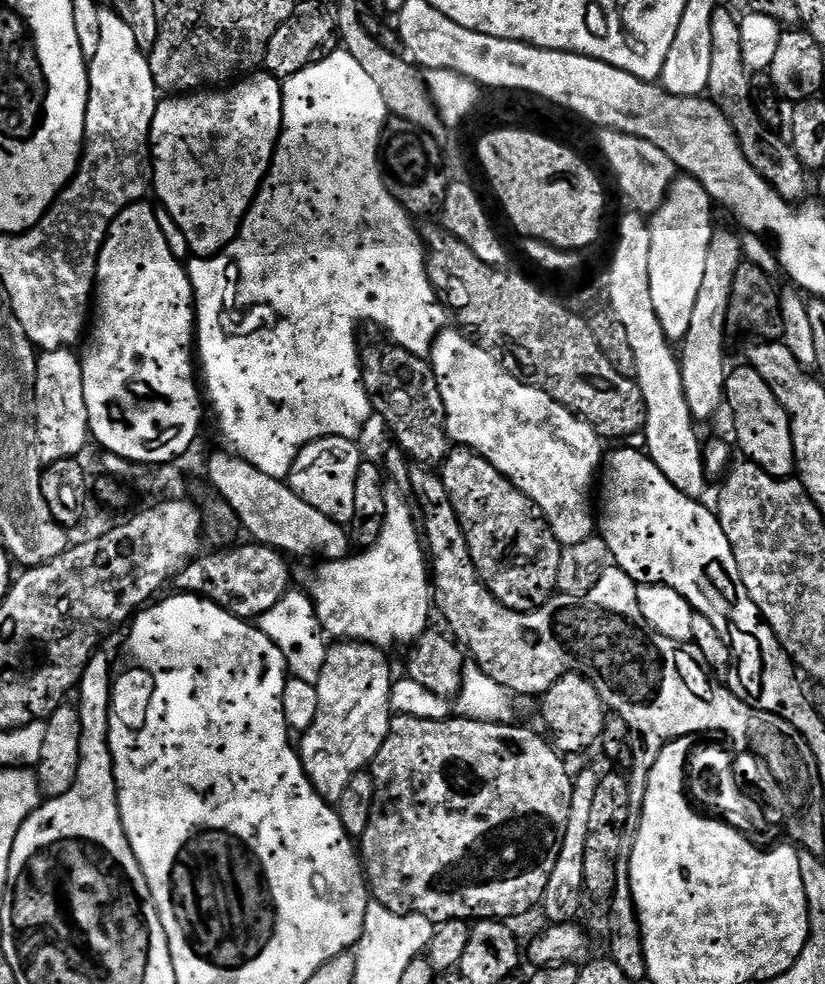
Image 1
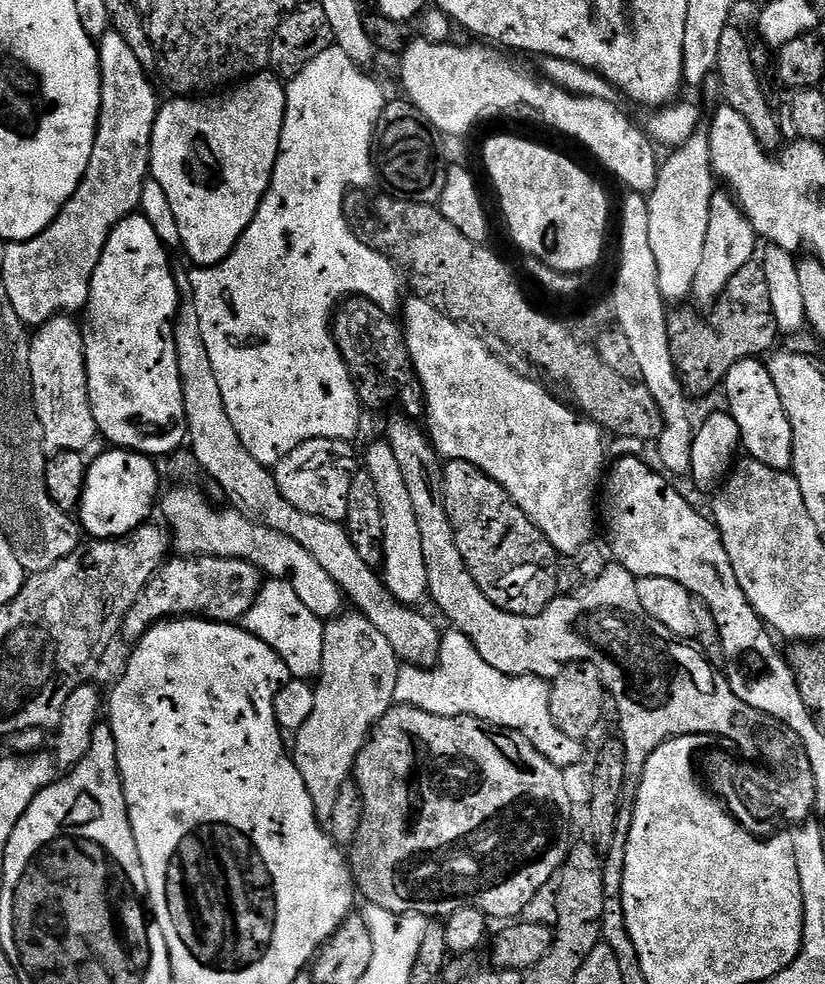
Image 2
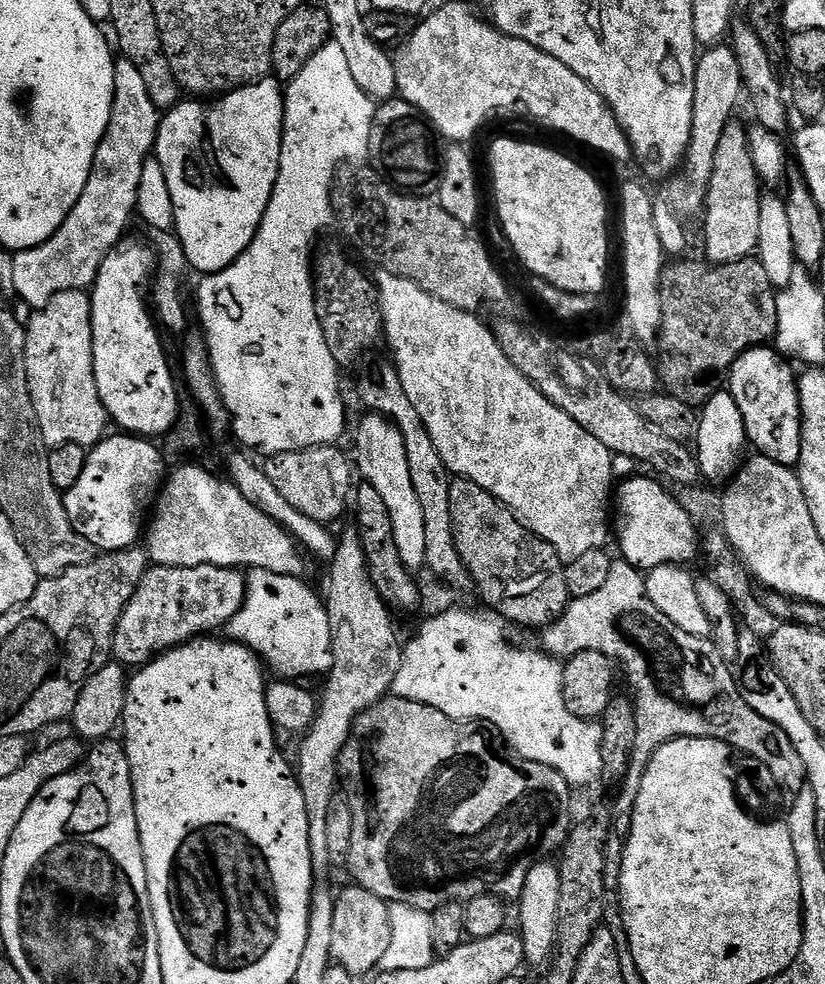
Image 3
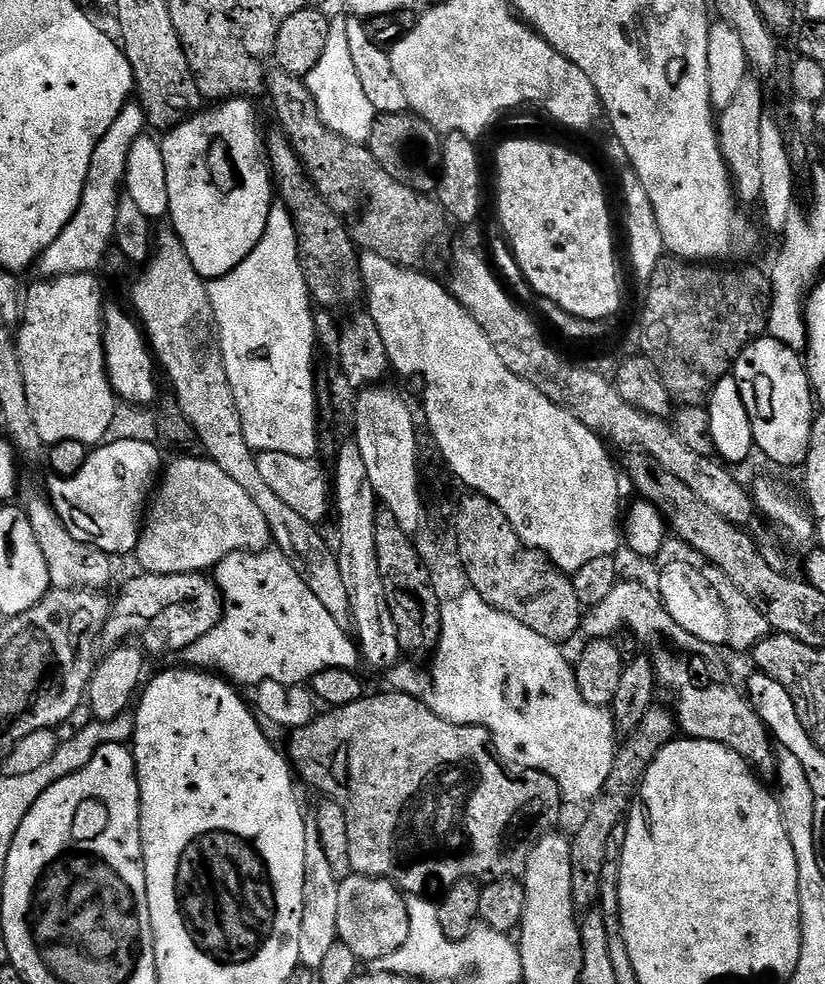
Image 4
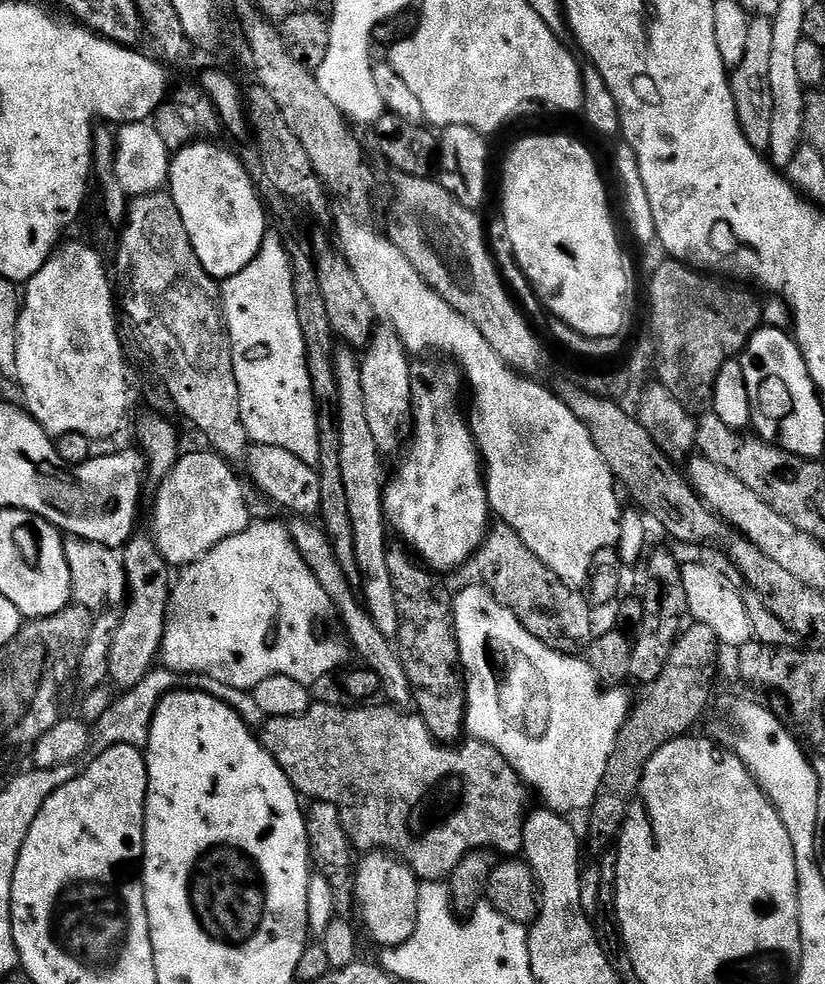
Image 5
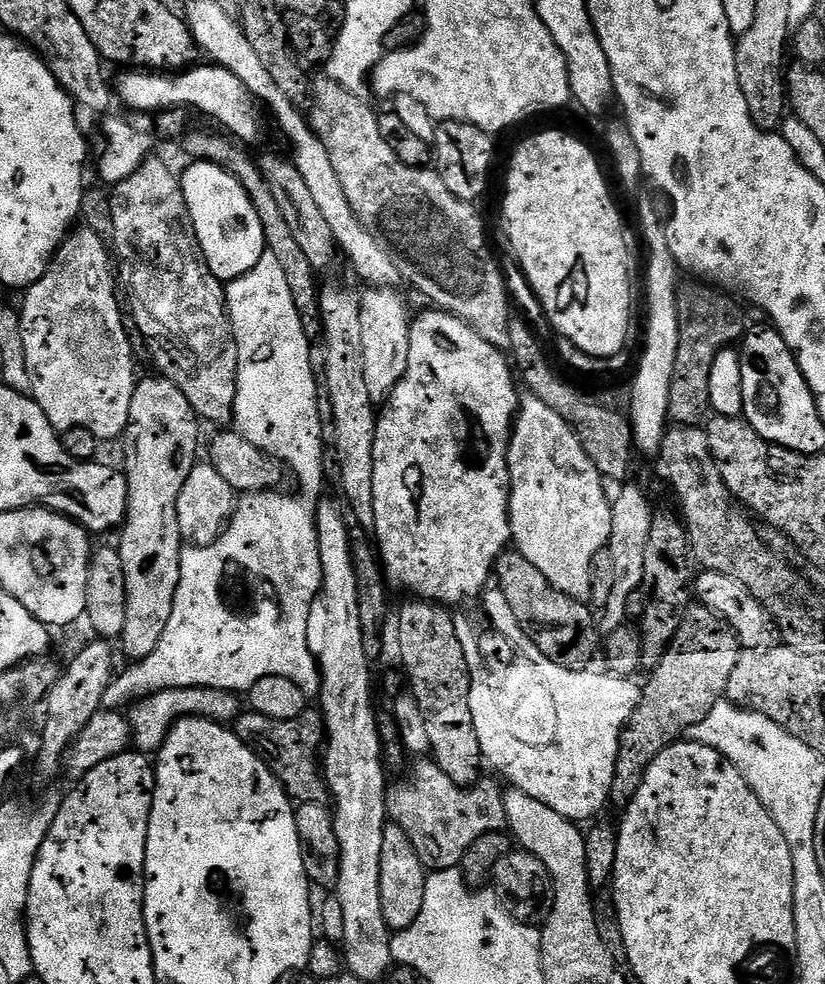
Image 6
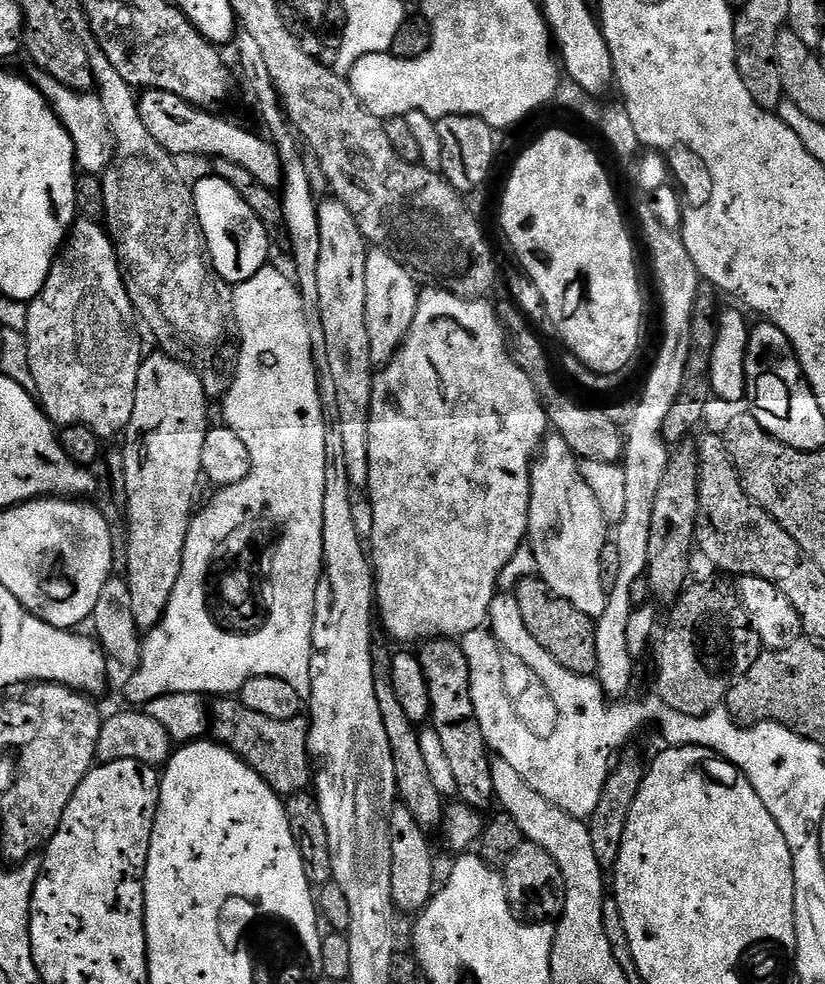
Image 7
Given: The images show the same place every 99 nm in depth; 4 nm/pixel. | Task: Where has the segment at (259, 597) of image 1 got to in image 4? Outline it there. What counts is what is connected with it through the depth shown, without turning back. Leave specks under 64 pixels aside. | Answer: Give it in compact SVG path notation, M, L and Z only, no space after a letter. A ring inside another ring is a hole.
M144 572L124 584L117 600L113 599L99 647L111 650L131 641L132 636L144 636L142 647L149 657L164 656L167 652L182 654L198 638L206 638L210 630L220 625L224 616L224 597L216 587L215 579L202 572L162 574Z

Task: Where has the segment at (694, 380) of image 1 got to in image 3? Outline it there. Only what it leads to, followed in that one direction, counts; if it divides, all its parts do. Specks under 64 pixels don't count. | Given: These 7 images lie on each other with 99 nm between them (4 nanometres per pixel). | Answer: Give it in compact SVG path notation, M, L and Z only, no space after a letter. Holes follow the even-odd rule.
M733 122L722 130L722 142L714 154L714 170L710 174L708 196L704 199L704 252L707 263L729 264L747 260L756 252L758 229L762 210L762 177L756 171L756 159L752 157L749 129Z

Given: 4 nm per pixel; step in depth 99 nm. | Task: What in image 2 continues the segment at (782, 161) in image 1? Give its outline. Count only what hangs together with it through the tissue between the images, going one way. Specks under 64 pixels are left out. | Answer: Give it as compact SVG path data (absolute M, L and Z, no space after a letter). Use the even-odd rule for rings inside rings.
M730 26L726 30L722 30L715 75L722 81L723 103L727 107L738 110L738 114L742 114L742 118L746 118L750 130L756 135L756 140L762 147L766 150L773 150L772 148L776 147L779 149L785 143L784 132L780 129L779 122L776 121L776 112L772 109L767 94L760 89L760 76L756 73L755 62L752 61L752 48L748 45L742 29Z

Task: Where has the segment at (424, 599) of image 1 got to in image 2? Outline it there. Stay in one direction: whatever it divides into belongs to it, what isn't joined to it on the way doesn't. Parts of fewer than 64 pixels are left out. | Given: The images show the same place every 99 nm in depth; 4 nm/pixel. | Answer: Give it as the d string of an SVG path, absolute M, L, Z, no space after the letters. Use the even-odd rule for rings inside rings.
M386 442L372 444L368 448L366 470L378 486L378 498L382 502L384 515L384 562L382 579L397 600L409 606L419 605L420 599L428 596L426 578L426 558L422 555L422 533L418 530L418 518L414 514L414 505L410 493L402 478L402 470L394 458L394 450ZM176 486L172 490L163 493L162 508L164 504L166 528L181 557L221 556L245 560L259 568L265 577L287 580L290 586L294 586L294 594L298 594L302 603L316 616L335 618L341 615L346 597L338 582L334 582L330 574L326 574L326 569L303 546L298 546L294 538L286 538L286 534L278 534L278 530L255 524L231 506L217 507L198 488Z

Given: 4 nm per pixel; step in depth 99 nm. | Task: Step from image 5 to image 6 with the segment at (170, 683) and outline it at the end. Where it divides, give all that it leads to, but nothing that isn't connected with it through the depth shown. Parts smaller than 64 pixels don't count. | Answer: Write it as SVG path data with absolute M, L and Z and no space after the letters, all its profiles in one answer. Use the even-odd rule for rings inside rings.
M202 686L162 690L158 694L147 696L145 700L138 700L131 705L132 738L139 751L145 754L156 754L166 742L170 730L182 718L197 716L228 726L239 718L241 711L242 700L235 692L218 690L217 688L203 688Z

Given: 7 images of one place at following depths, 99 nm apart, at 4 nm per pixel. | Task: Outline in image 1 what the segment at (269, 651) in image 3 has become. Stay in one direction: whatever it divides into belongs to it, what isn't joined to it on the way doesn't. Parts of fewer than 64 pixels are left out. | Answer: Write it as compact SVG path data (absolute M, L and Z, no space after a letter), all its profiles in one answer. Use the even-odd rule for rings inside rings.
M303 590L288 591L278 606L270 606L266 614L259 616L258 627L262 634L266 634L266 638L270 638L270 642L274 642L274 646L278 646L278 650L282 650L289 673L297 680L316 685L326 662L329 645L324 644L326 633L308 593Z

